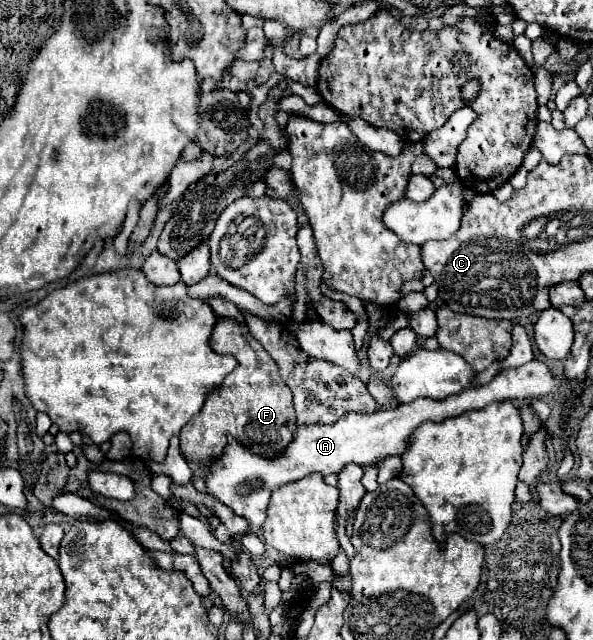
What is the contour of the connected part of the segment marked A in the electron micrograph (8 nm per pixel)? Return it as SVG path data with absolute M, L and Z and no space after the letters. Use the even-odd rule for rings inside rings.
M531 360L529 364L517 368L517 370L503 370L499 372L489 384L481 388L467 388L461 394L455 394L445 400L431 400L431 398L417 398L415 402L409 402L407 406L397 406L389 410L377 410L375 414L357 414L347 412L341 416L333 426L297 426L291 444L285 448L285 452L273 460L267 460L259 454L253 454L247 446L237 442L235 438L227 440L227 446L215 462L209 464L205 486L207 494L217 498L221 504L231 508L237 516L245 518L255 534L259 534L259 528L265 522L267 502L275 488L301 480L309 474L337 474L345 464L355 462L359 466L375 464L379 458L385 456L399 456L399 450L403 450L403 442L411 436L411 430L415 430L419 424L433 420L443 422L447 418L459 416L469 410L481 410L483 406L491 402L503 402L503 400L523 400L523 398L539 398L549 392L553 392L557 386L557 380L549 372L549 368L539 362Z

